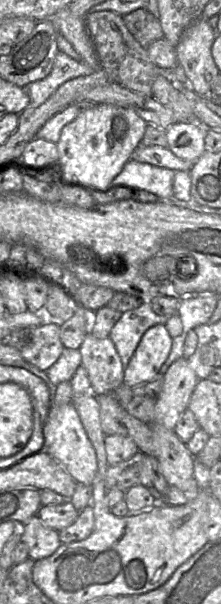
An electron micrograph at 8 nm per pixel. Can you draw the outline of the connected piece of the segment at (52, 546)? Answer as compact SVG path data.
M39 516L19 525L21 540L27 544L29 558L34 561L49 557L61 545L59 531L46 526Z

